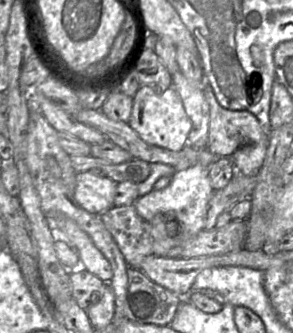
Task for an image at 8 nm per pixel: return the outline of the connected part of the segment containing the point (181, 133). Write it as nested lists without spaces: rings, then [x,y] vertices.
[[[141,85],[133,97],[130,127],[142,140],[171,151],[179,151],[188,143],[192,123],[176,89],[171,86],[160,90],[153,86]]]

